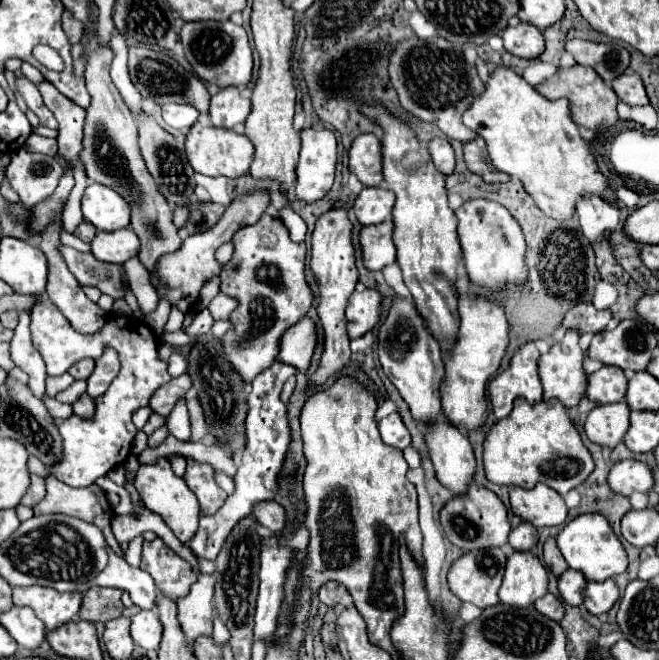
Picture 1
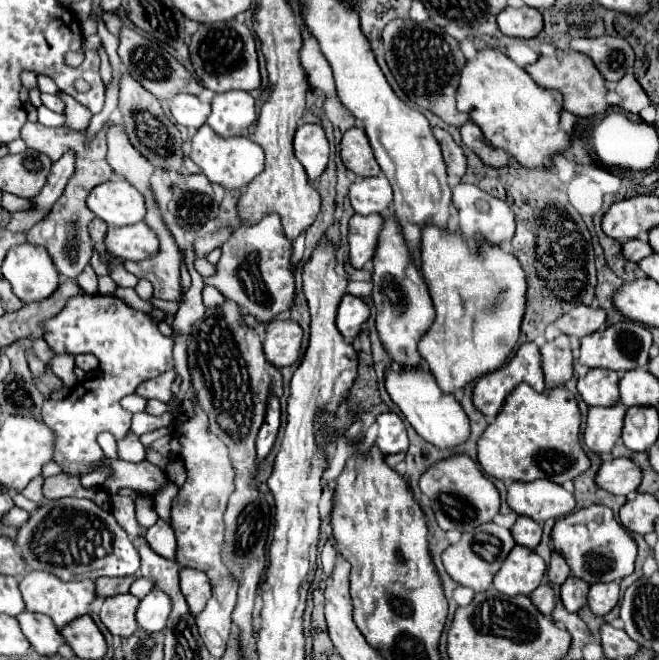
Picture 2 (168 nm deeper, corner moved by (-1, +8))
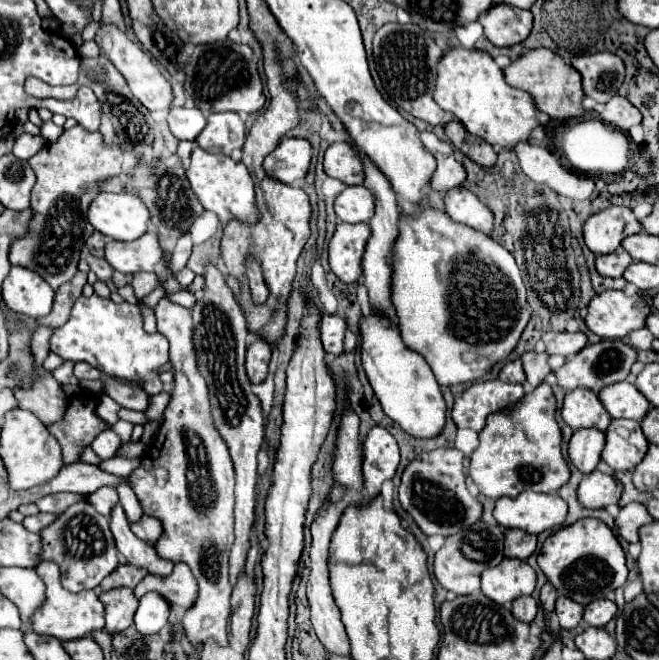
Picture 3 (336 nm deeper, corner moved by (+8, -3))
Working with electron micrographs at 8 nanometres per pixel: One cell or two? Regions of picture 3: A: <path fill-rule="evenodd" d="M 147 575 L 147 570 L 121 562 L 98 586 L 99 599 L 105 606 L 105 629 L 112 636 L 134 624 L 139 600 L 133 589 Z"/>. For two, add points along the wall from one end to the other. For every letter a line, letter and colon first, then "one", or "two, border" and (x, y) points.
A: two, border (132, 589), (130, 587), (116, 587), (107, 591), (99, 591)

